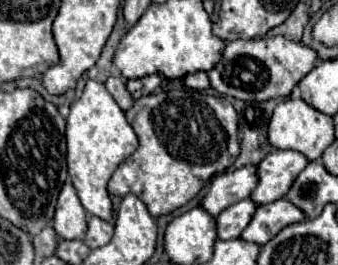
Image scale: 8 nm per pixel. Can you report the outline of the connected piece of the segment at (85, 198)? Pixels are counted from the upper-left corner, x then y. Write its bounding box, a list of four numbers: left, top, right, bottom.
[67,81,139,221]

